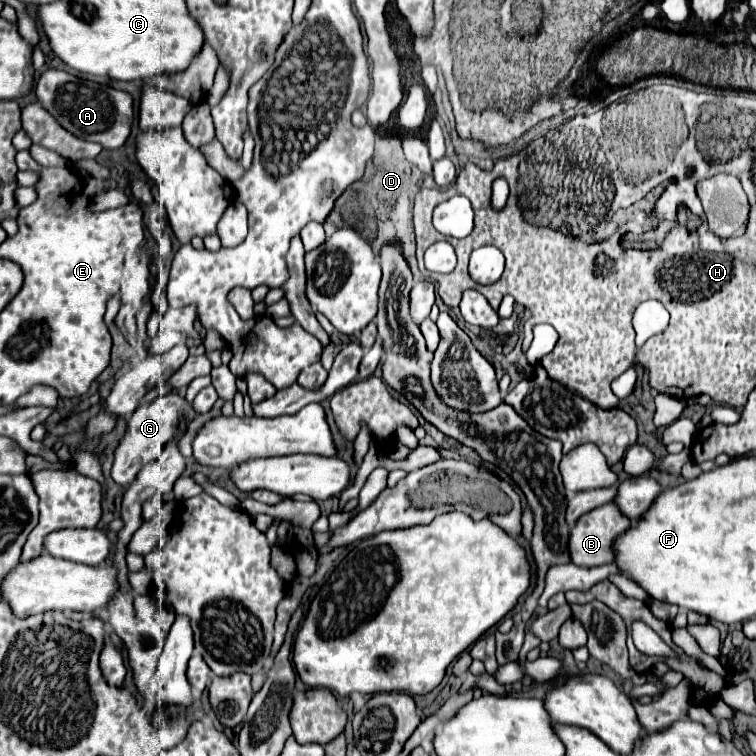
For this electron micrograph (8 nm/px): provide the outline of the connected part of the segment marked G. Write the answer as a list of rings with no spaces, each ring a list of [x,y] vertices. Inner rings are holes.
[[[170,392],[164,394],[164,396],[158,396],[155,400],[152,400],[152,402],[142,404],[142,406],[138,406],[138,408],[134,410],[134,414],[128,418],[126,432],[124,432],[124,436],[120,438],[118,448],[116,448],[116,452],[114,452],[112,478],[114,478],[114,482],[120,484],[120,486],[130,486],[130,484],[136,480],[138,472],[140,472],[146,464],[154,462],[154,460],[160,456],[160,452],[164,450],[164,446],[168,446],[168,442],[178,440],[185,434],[186,431],[181,430],[179,425],[182,423],[189,425],[190,422],[198,416],[198,414],[192,410],[192,406],[190,406],[184,398],[180,398],[178,392]],[[152,402],[154,402],[154,404],[160,404],[160,408],[152,408]]]

